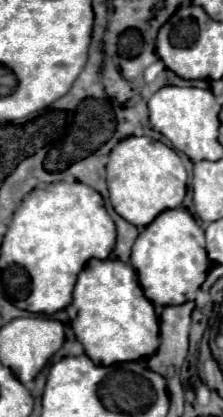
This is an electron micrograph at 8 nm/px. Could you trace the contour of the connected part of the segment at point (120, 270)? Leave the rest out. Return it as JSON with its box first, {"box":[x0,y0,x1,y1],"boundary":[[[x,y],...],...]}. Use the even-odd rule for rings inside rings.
{"box":[72,259,158,365],"boundary":[[[92,259],[80,273],[76,287],[74,287],[74,301],[72,305],[78,309],[78,317],[72,321],[72,329],[76,339],[82,343],[86,355],[96,361],[96,365],[112,365],[124,361],[136,361],[140,357],[148,357],[158,349],[158,317],[154,313],[152,303],[144,297],[136,271],[118,261],[118,259]]]}

